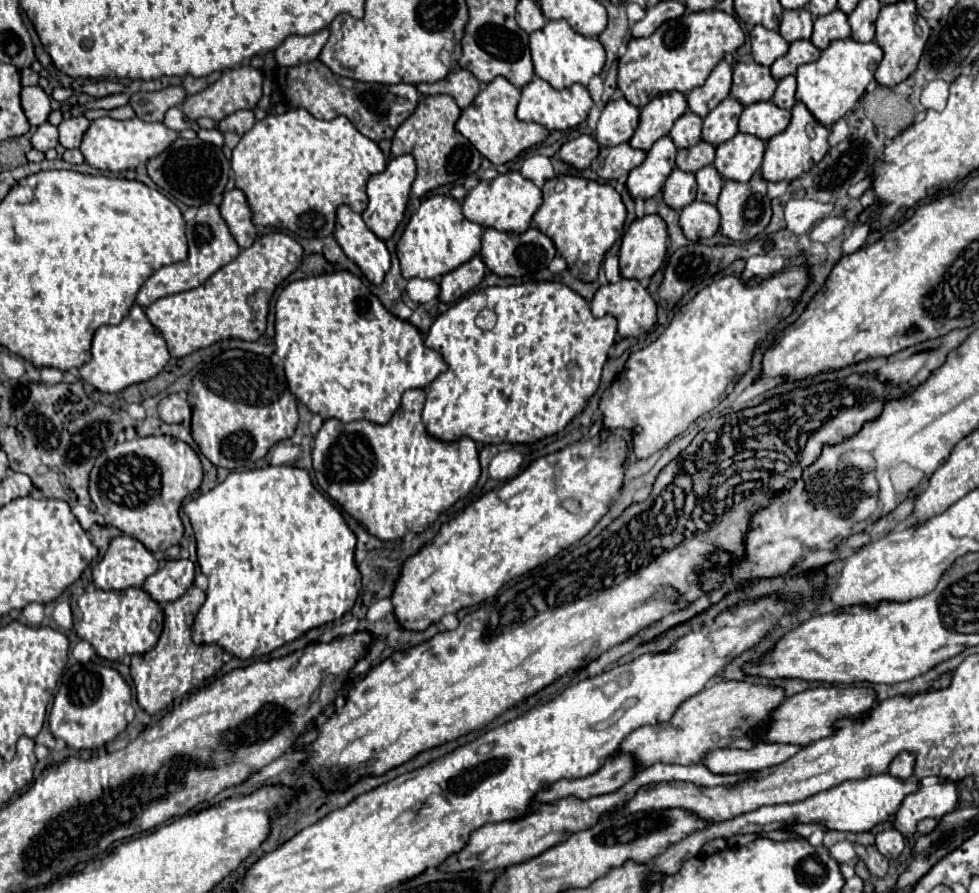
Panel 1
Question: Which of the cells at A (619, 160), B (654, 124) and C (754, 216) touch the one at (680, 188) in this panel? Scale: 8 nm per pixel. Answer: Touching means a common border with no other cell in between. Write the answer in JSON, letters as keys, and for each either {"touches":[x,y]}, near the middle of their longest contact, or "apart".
{"A":"apart","B":"apart","C":"apart"}

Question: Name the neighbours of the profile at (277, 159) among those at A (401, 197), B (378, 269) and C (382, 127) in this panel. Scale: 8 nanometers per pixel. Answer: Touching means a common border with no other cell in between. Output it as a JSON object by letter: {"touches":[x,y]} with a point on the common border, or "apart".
{"A":{"touches":[366,185]},"B":{"touches":[336,213]},"C":{"touches":[334,118]}}

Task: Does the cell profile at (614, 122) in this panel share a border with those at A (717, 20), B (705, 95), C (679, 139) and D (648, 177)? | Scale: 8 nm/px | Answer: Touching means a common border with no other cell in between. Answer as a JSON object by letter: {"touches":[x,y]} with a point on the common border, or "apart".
{"A":{"touches":[631,103]},"B":"apart","C":"apart","D":"apart"}

